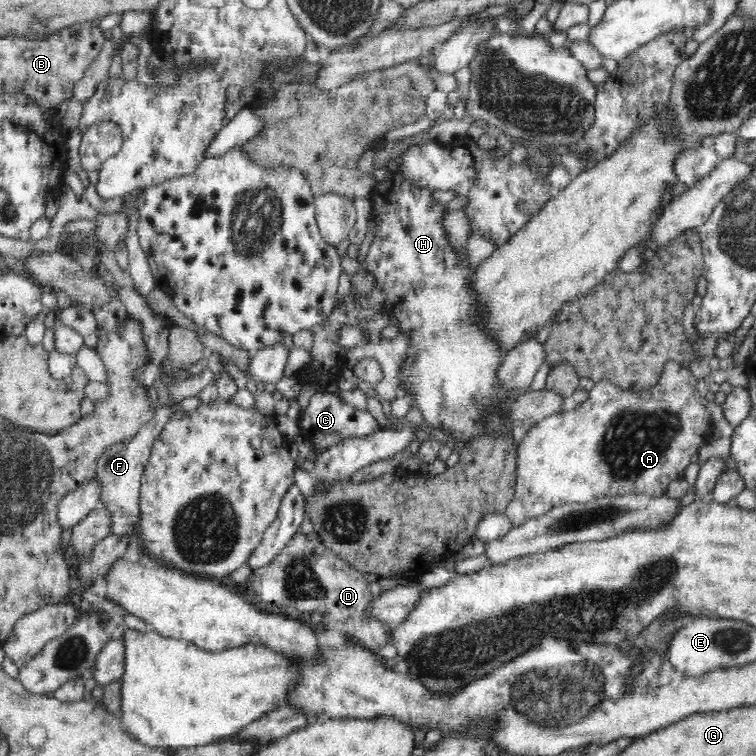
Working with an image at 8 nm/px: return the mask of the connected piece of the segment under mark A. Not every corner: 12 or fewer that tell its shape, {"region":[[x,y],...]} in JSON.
{"region":[[692,372],[594,381],[516,448],[512,526],[664,495],[712,435]]}

